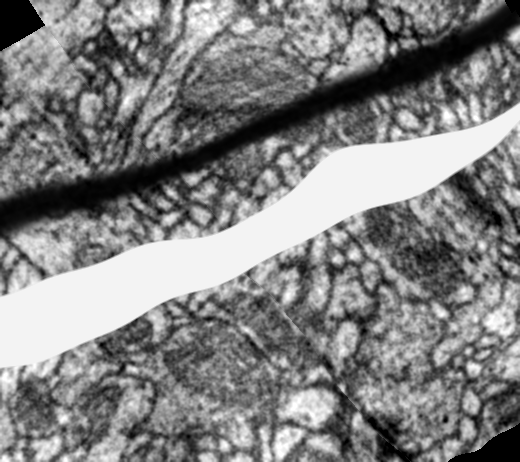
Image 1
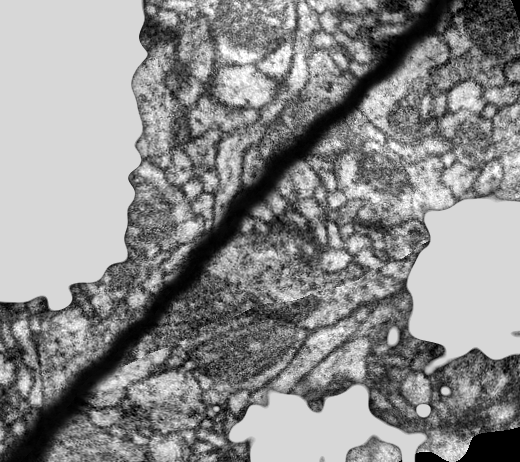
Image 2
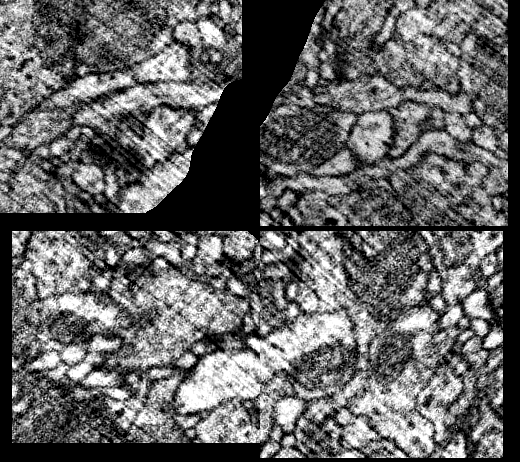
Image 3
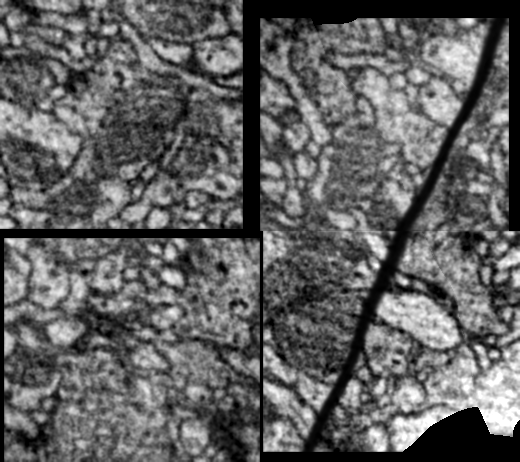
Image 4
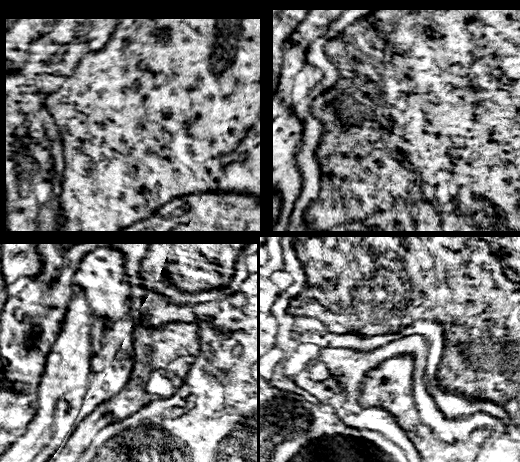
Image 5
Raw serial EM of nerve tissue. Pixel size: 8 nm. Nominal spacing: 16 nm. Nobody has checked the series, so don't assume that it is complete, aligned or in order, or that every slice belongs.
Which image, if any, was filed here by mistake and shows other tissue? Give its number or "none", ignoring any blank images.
5

